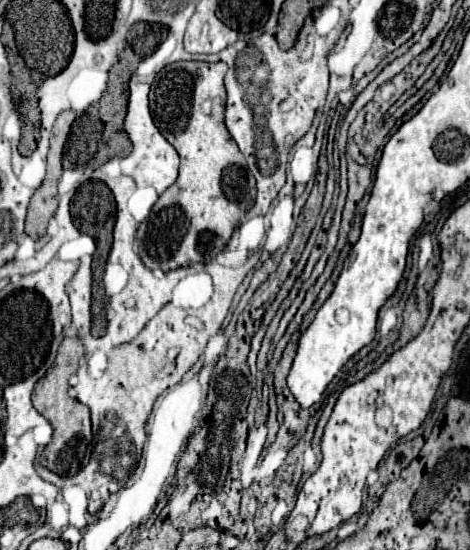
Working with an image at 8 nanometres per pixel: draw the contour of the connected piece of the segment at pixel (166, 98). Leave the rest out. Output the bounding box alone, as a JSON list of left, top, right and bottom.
[137,62,255,270]

